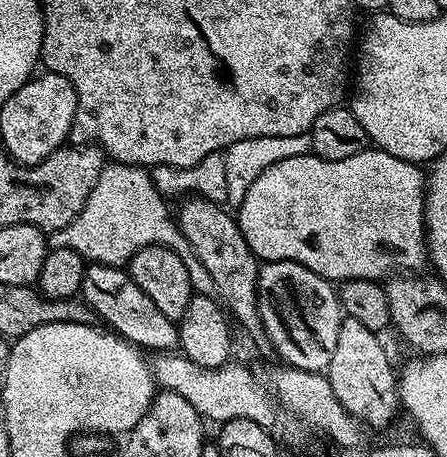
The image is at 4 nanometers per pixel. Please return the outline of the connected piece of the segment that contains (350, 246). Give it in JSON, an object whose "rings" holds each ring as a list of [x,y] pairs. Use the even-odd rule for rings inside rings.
{"rings":[[[369,147],[358,155],[350,155],[350,159],[322,159],[315,153],[294,155],[294,159],[282,159],[282,163],[274,163],[274,167],[266,167],[254,183],[250,183],[250,191],[246,191],[246,199],[242,199],[238,210],[240,230],[250,247],[250,251],[261,262],[293,261],[310,271],[314,275],[324,277],[330,282],[339,283],[350,279],[368,279],[383,282],[393,275],[404,275],[409,271],[420,271],[423,265],[429,264],[428,242],[424,236],[424,191],[426,188],[426,173],[417,162],[398,159],[386,151]]]}

